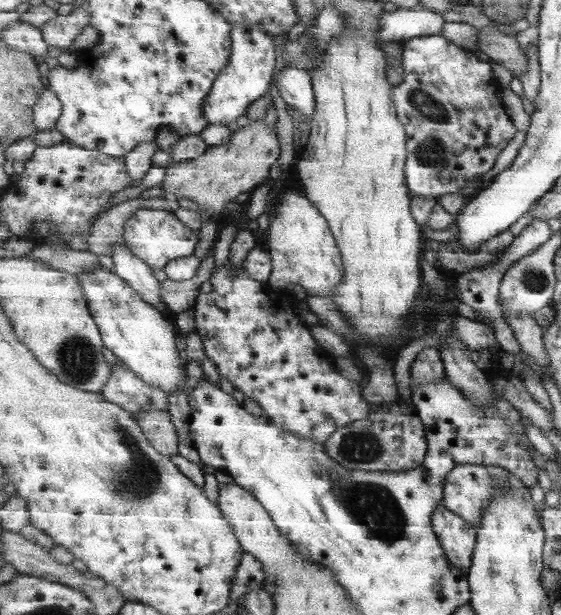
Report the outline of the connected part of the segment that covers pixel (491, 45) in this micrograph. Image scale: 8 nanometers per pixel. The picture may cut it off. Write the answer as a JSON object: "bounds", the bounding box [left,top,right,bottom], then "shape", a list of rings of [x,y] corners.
{"bounds":[477,27,530,79],"shape":[[[496,27],[477,29],[480,49],[491,60],[511,71],[511,75],[520,79],[530,64],[528,50],[521,49],[517,39],[497,31]]]}

